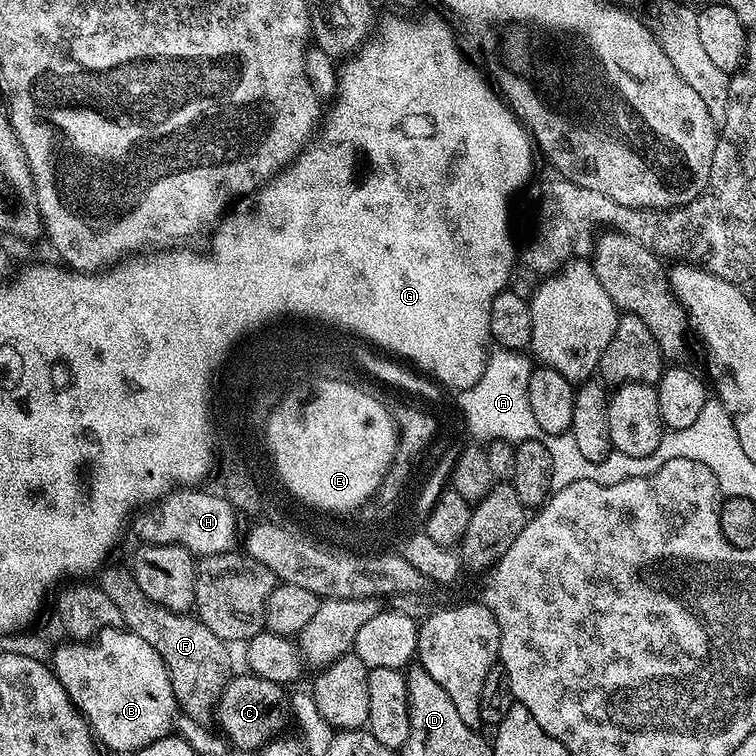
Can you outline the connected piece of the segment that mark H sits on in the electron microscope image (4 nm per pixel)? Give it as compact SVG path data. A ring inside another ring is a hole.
M176 490L159 501L160 513L140 524L140 540L146 544L176 544L203 558L233 551L236 544L236 519L238 513L223 495L200 490Z

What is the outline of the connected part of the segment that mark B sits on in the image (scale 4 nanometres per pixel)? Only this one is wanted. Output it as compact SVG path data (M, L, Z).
M117 626L103 628L91 642L64 642L61 648L53 651L50 667L58 682L62 682L68 697L84 713L93 737L103 747L105 744L116 752L135 754L139 748L150 746L150 742L173 735L178 709L170 686L170 674L158 650L154 650L154 646L149 646L143 638L138 638L138 634Z

